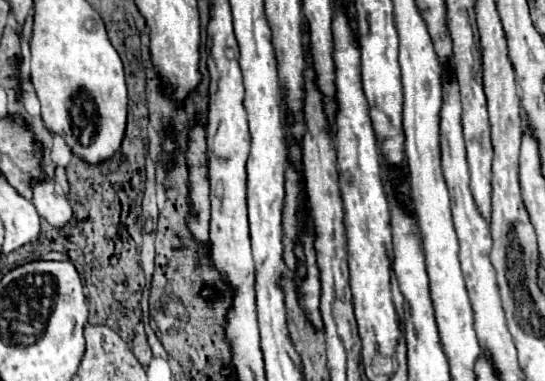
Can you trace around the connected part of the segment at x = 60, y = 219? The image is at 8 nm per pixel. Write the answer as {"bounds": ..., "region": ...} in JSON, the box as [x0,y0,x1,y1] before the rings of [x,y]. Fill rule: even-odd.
{"bounds":[31,180,73,228],"region":[[[43,180],[33,186],[33,200],[31,200],[41,218],[45,218],[53,228],[63,228],[73,218],[73,210],[65,196],[55,192],[53,180]]]}

